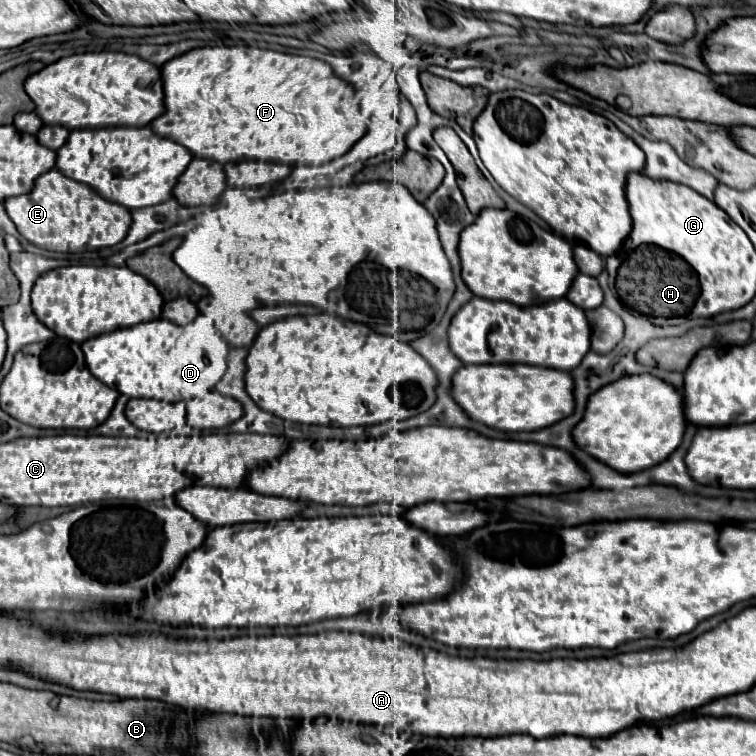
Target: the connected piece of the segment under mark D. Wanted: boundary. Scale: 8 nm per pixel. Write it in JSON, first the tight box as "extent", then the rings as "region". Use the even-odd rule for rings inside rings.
{"extent":[81,315,229,403],"region":[[[199,315],[189,325],[175,325],[165,319],[137,323],[133,327],[125,327],[125,329],[119,329],[113,333],[93,337],[93,339],[85,341],[81,345],[81,349],[85,353],[89,371],[97,379],[101,379],[105,385],[117,389],[119,393],[123,393],[127,397],[153,397],[153,399],[169,401],[169,403],[189,401],[201,393],[211,391],[227,371],[227,353],[229,353],[227,341],[219,335],[213,321],[205,315]]]}

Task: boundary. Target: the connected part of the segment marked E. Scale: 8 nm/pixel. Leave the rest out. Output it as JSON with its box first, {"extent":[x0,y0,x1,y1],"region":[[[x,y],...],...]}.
{"extent":[5,169,131,253],"region":[[[51,169],[49,173],[41,175],[31,193],[9,197],[5,201],[5,209],[17,231],[29,243],[61,253],[81,253],[87,249],[117,245],[125,239],[131,227],[129,209],[99,197],[89,185],[61,175],[59,169]]]}

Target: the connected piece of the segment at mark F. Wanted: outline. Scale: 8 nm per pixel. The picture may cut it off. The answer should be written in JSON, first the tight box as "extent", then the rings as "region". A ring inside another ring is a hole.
{"extent":[151,46,367,165],"region":[[[205,46],[191,49],[179,57],[169,59],[161,67],[161,79],[163,79],[163,95],[165,95],[165,113],[151,123],[151,129],[161,137],[169,137],[175,143],[181,143],[195,157],[203,157],[203,159],[211,159],[211,161],[219,161],[219,163],[241,161],[241,159],[277,161],[277,163],[287,163],[287,165],[329,163],[329,161],[345,155],[367,133],[367,125],[363,123],[363,119],[357,119],[355,87],[351,83],[345,83],[337,75],[333,75],[333,69],[319,59],[287,55],[287,53],[279,53],[279,51],[269,51],[269,49],[250,46]]]}

